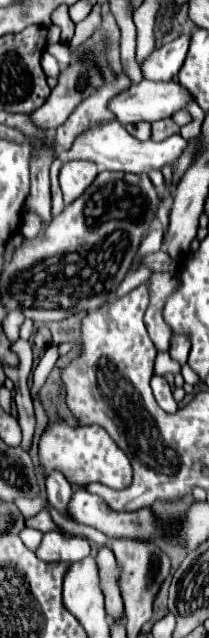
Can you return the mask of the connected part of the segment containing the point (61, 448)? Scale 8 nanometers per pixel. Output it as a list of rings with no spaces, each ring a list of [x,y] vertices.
[[[64,423],[48,425],[44,435],[38,443],[40,461],[44,471],[60,469],[72,485],[88,485],[92,481],[108,485],[112,489],[124,489],[132,485],[132,465],[126,453],[108,437],[106,429],[100,425],[86,425],[86,427],[68,427]]]

